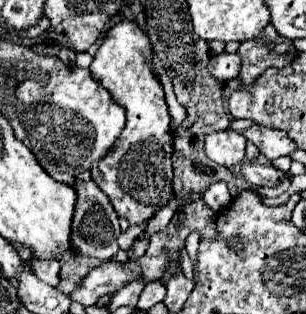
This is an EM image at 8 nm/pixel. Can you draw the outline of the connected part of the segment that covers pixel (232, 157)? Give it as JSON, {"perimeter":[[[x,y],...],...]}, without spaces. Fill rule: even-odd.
{"perimeter":[[[235,130],[211,132],[205,136],[205,154],[219,166],[235,168],[245,160],[247,140]]]}

